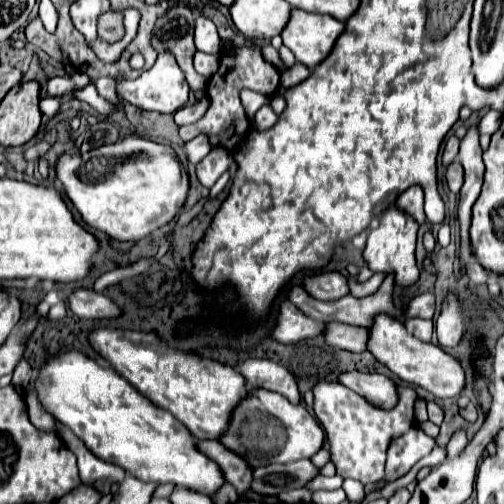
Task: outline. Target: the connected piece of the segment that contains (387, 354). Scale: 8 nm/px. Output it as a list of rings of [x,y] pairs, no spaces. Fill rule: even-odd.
[[[378,316],[374,326],[370,328],[370,344],[368,350],[382,362],[386,364],[400,380],[408,384],[422,386],[424,390],[432,392],[436,398],[454,398],[460,396],[460,392],[466,386],[466,372],[460,366],[460,362],[444,352],[440,346],[432,342],[420,342],[418,338],[410,336],[404,328],[402,322],[398,322],[392,316]]]

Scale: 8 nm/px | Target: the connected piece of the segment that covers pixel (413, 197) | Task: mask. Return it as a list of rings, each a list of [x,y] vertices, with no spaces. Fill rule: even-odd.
[[[414,186],[414,188],[408,188],[406,192],[402,192],[402,196],[396,200],[396,206],[406,212],[408,216],[412,216],[416,220],[418,226],[426,224],[426,216],[424,216],[424,194],[422,194],[422,188]]]

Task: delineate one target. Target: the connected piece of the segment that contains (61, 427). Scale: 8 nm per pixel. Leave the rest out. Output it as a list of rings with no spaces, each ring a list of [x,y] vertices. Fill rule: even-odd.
[[[56,420],[56,428],[62,436],[62,440],[68,444],[68,448],[76,454],[78,458],[78,468],[80,468],[80,476],[82,482],[96,482],[100,478],[112,478],[112,480],[122,480],[124,478],[124,470],[118,468],[116,464],[106,464],[104,460],[98,460],[84,444],[78,436],[74,436],[74,432],[70,428],[66,428],[66,424]]]

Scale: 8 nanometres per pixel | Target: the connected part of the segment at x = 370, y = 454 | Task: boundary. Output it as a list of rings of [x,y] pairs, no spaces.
[[[318,382],[314,388],[314,414],[326,430],[332,462],[342,478],[352,478],[362,484],[376,484],[384,478],[386,448],[392,438],[400,436],[414,424],[414,400],[416,392],[408,386],[398,386],[400,402],[392,410],[374,408],[354,390],[338,382]]]

